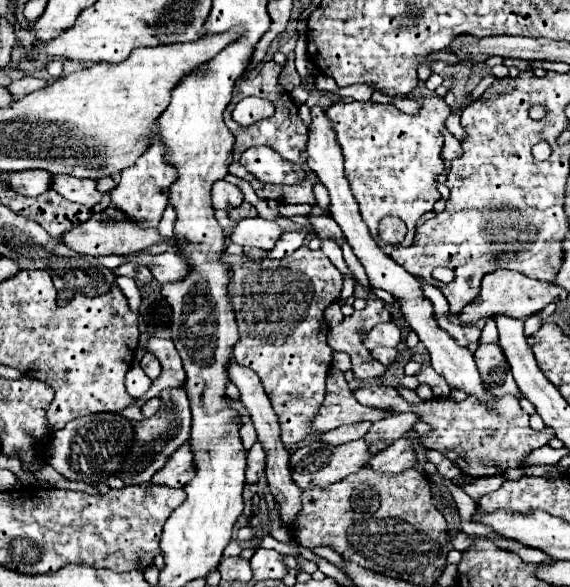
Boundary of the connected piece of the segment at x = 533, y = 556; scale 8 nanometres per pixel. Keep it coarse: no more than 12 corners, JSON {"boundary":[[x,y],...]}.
{"boundary":[[492,538],[500,548],[514,550],[526,562],[554,562],[546,552],[536,548],[520,546],[518,542],[508,542],[504,538]]}

